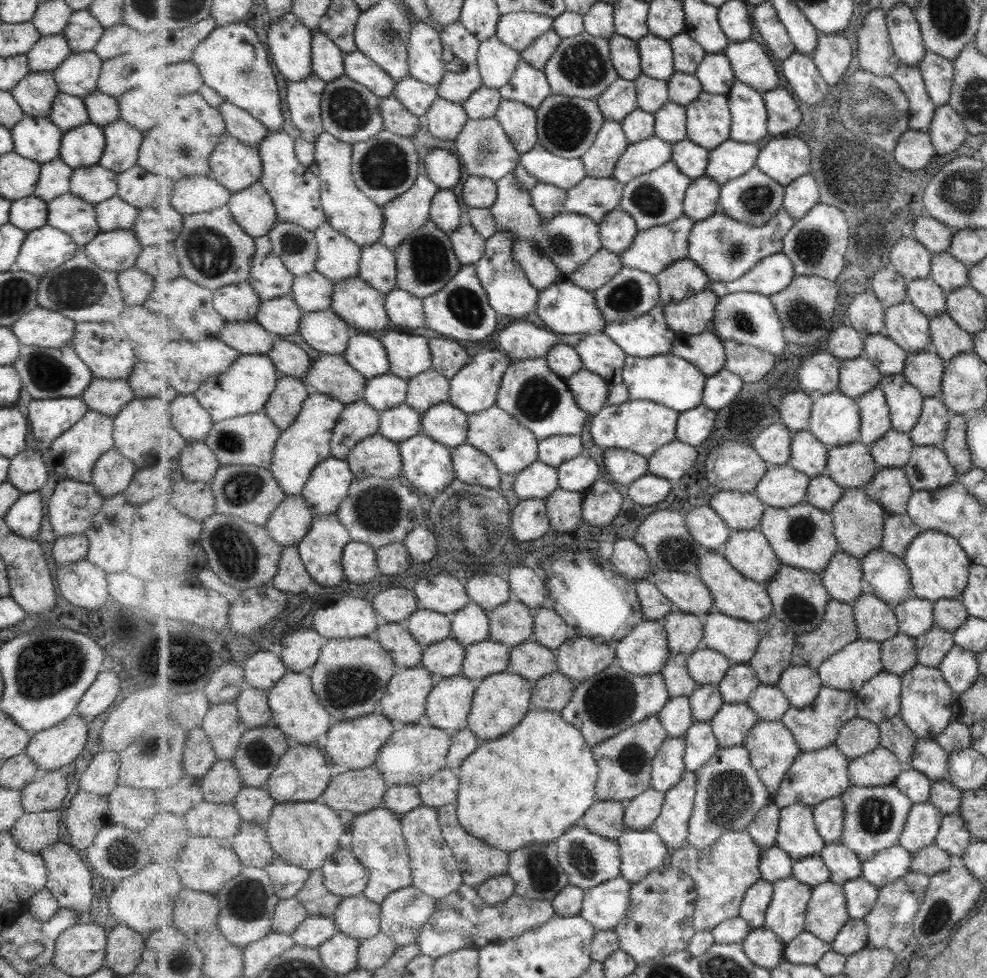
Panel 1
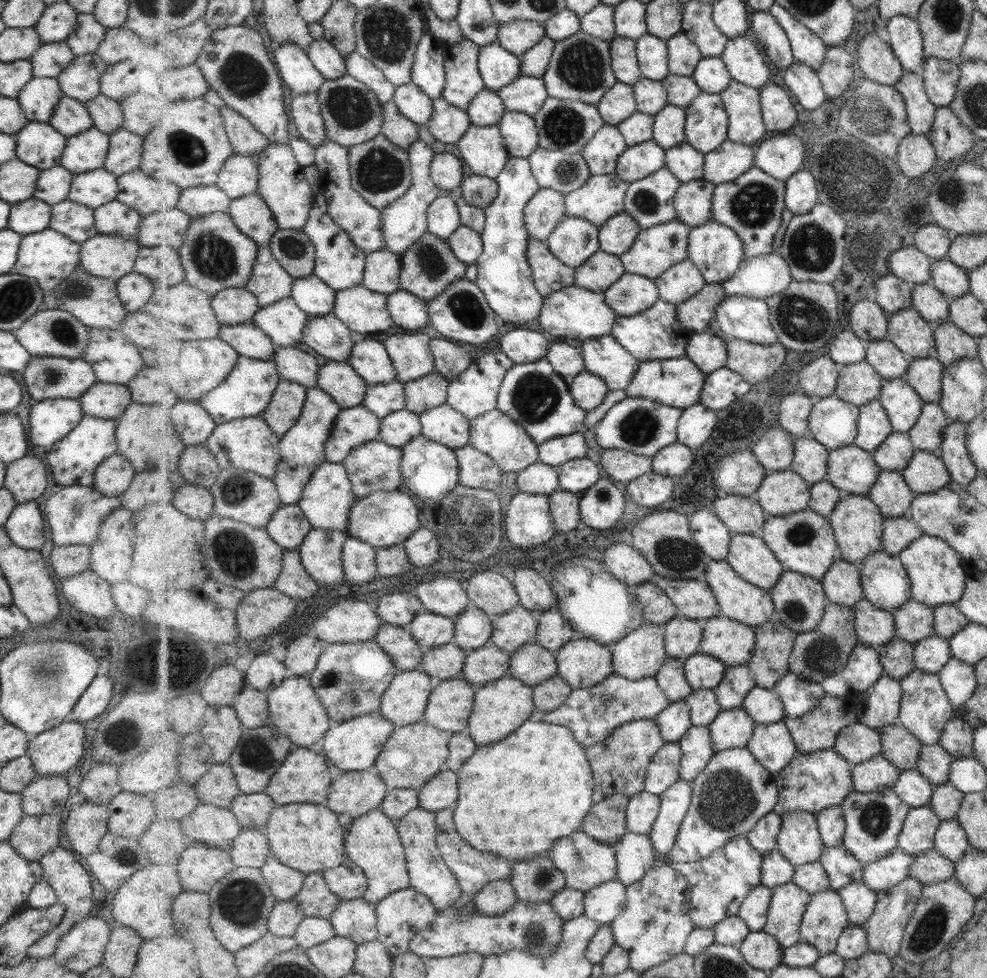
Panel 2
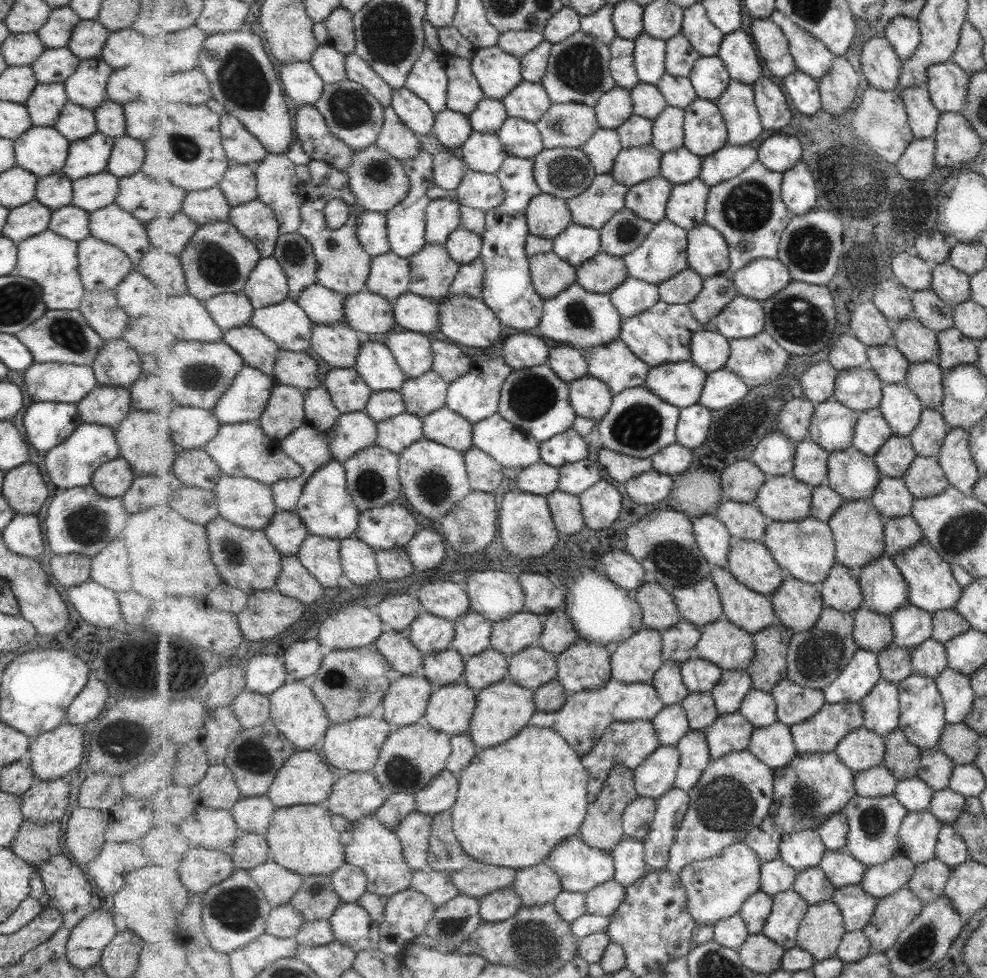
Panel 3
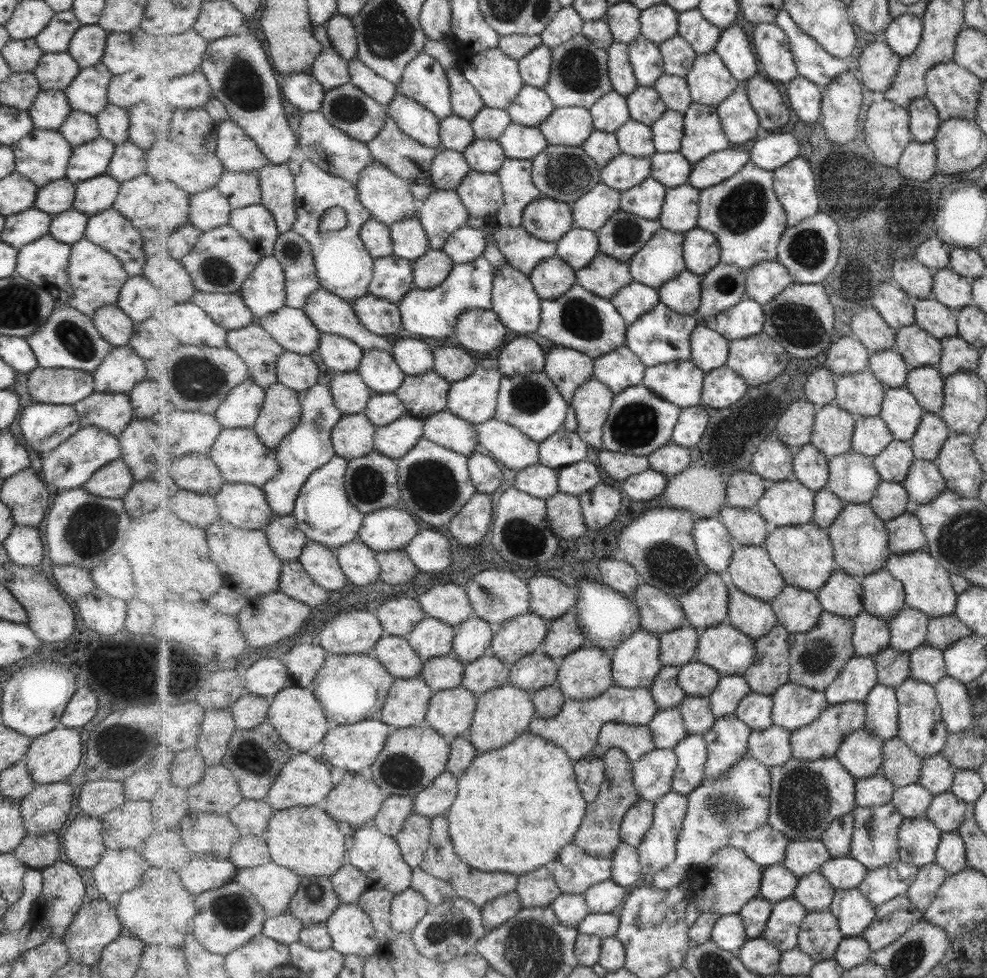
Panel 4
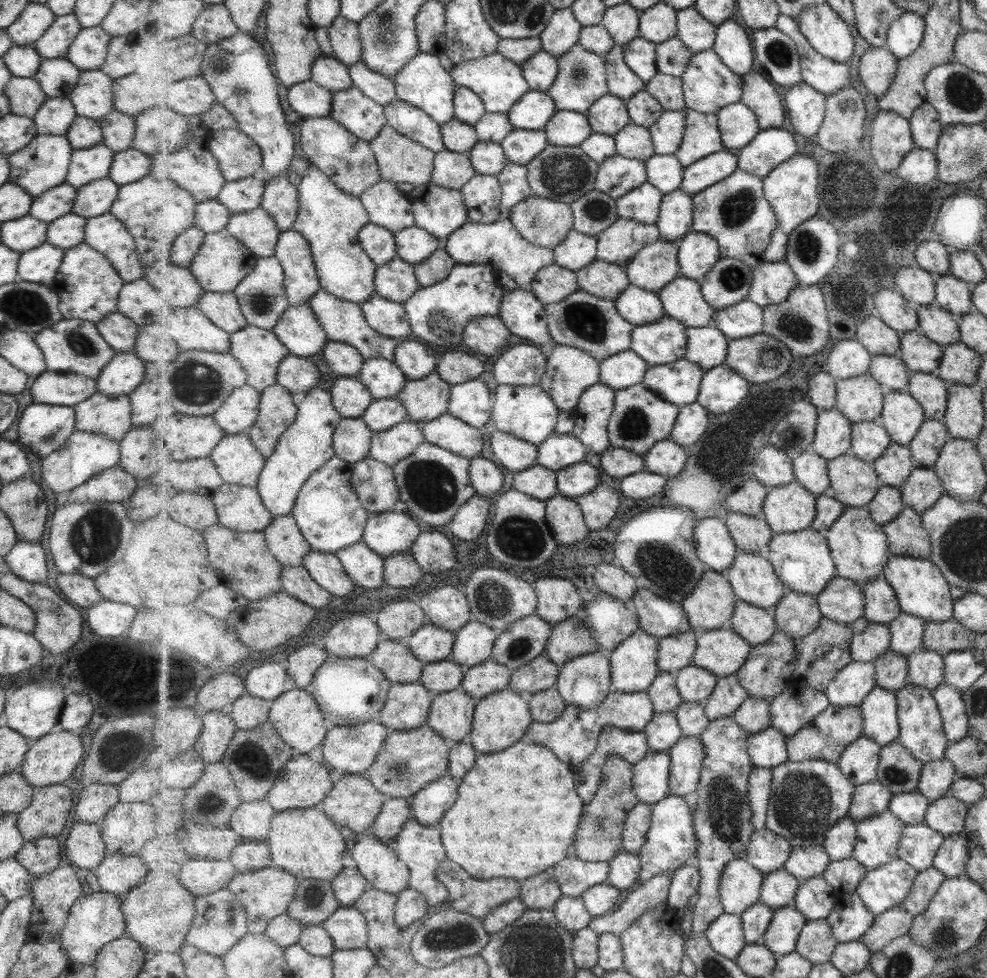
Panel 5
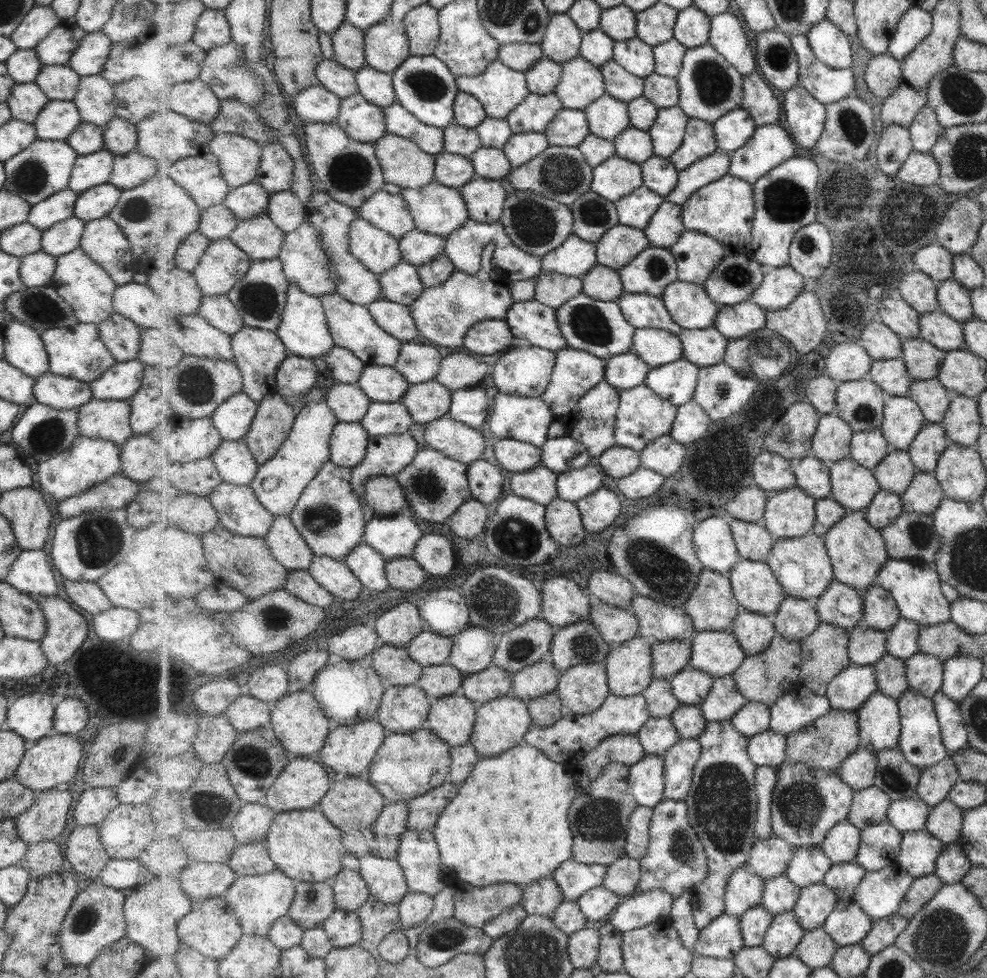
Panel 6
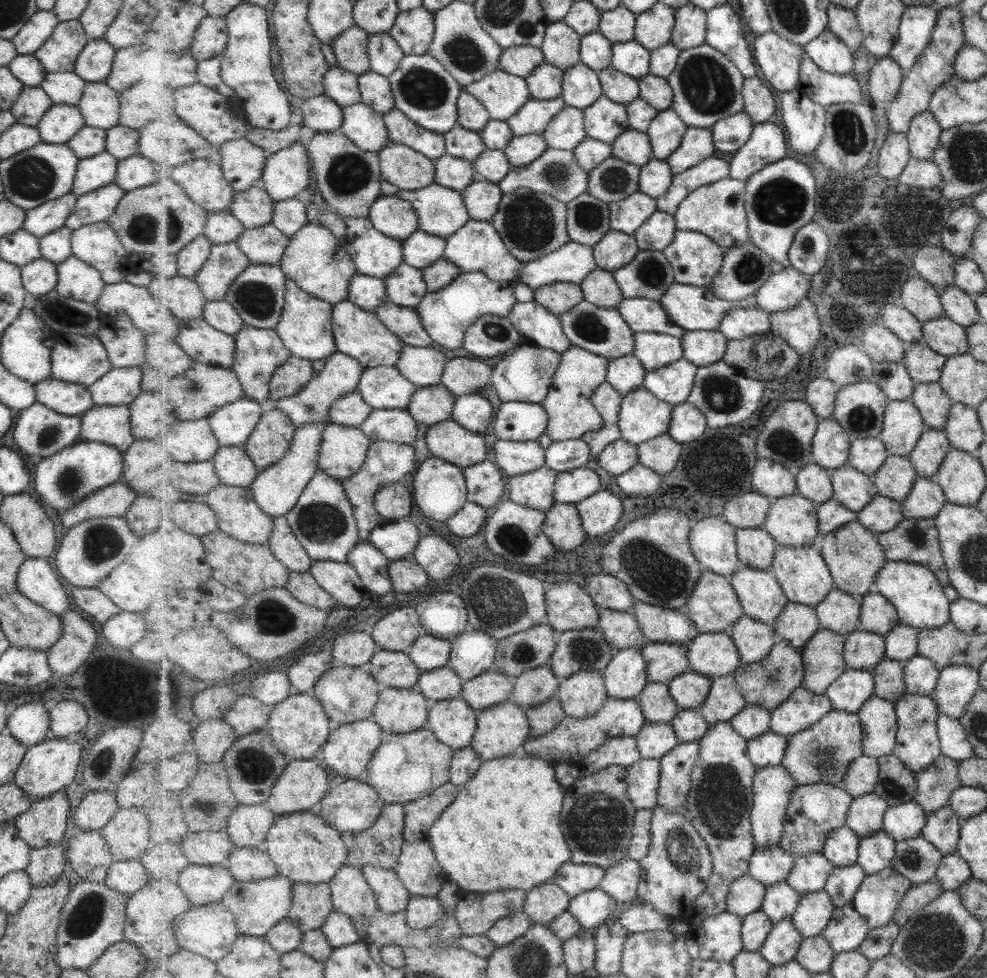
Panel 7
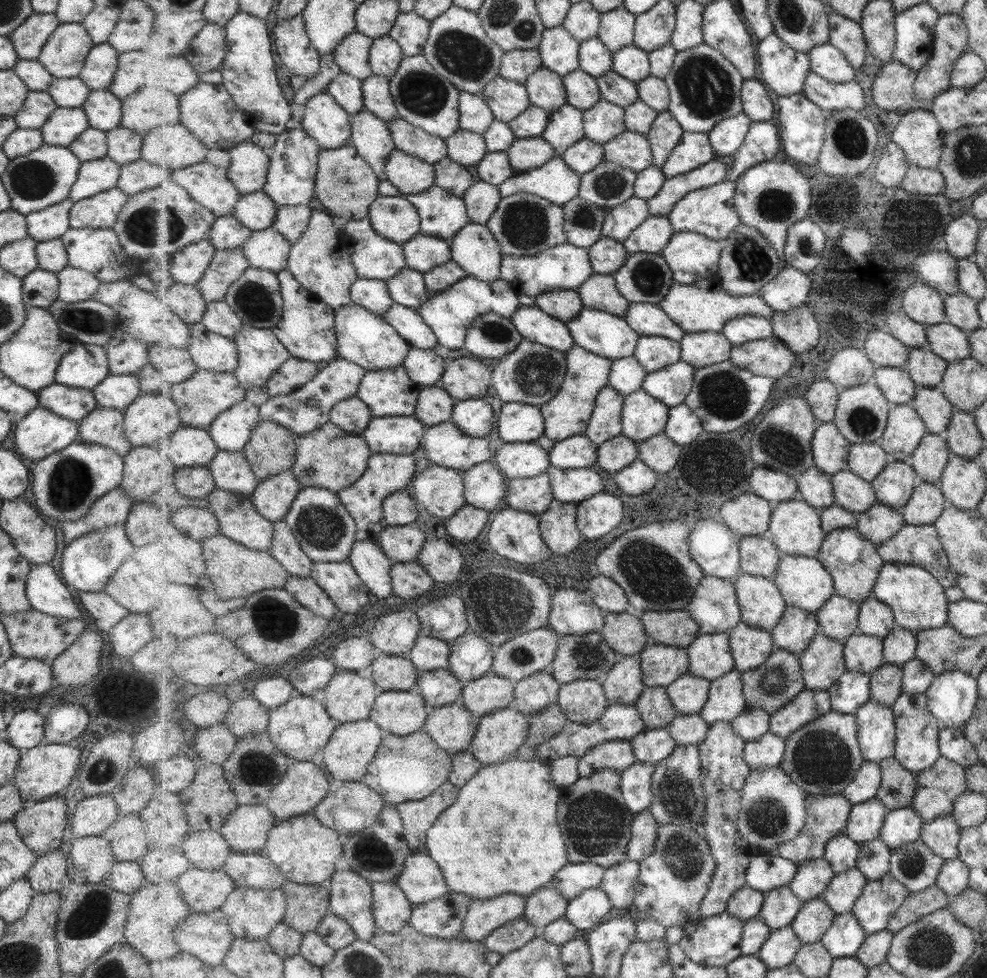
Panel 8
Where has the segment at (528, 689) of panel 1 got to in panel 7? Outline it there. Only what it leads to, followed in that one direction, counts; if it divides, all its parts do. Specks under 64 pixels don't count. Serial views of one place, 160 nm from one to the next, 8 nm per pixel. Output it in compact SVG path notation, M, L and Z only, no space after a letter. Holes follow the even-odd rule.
M509 700L479 712L477 733L470 748L484 761L509 757L521 752L531 738L530 733L531 724L527 711Z

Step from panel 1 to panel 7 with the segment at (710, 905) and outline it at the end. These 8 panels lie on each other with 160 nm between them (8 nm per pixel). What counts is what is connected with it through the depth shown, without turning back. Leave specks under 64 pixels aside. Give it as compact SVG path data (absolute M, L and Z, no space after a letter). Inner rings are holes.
M745 874L735 880L728 894L728 911L740 917L761 910L766 896L767 886Z

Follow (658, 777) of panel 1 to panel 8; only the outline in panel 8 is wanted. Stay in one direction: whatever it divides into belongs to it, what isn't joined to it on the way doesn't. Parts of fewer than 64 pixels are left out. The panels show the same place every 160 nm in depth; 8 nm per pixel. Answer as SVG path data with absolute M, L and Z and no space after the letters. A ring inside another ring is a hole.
M637 761L622 772L621 785L625 804L631 812L647 810L655 795L653 793L654 773L656 765Z

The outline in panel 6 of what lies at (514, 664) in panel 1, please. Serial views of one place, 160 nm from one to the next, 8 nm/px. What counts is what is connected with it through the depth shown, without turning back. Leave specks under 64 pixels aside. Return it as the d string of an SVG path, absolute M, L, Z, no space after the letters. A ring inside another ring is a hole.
M550 658L536 662L514 674L512 693L530 700L555 692L560 684L561 673Z

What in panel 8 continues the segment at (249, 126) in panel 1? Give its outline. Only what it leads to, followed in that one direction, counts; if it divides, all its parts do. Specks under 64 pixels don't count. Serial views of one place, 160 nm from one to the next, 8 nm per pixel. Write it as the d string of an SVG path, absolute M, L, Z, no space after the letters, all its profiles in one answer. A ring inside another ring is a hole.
M249 140L239 143L229 152L232 163L228 175L238 191L242 195L263 191L272 162L270 156L263 152L263 147Z

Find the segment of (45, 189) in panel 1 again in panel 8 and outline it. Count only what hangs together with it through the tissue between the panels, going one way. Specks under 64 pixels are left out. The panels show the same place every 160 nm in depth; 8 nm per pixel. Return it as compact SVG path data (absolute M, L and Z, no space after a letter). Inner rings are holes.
M68 198L25 215L27 237L35 243L60 239L70 227L68 226L68 212L71 208Z

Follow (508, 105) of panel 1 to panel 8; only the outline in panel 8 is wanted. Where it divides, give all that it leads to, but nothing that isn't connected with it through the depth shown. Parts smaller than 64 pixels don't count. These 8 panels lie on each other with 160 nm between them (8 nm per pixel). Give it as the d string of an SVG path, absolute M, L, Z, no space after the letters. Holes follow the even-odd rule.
M542 136L517 138L512 147L507 150L512 167L517 172L529 171L547 164L558 156L556 148Z

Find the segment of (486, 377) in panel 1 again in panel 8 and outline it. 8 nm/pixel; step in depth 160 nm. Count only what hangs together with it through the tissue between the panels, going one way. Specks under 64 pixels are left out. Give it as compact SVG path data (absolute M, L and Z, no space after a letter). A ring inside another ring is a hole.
M484 399L457 400L452 421L469 436L489 436L493 430L493 406Z

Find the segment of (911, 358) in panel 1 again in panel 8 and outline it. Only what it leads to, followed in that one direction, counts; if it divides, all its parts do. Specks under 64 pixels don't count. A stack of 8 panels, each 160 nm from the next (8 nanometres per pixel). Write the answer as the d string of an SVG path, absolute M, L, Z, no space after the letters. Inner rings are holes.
M919 386L912 405L924 420L929 433L944 435L951 416L951 403L944 392L933 387Z

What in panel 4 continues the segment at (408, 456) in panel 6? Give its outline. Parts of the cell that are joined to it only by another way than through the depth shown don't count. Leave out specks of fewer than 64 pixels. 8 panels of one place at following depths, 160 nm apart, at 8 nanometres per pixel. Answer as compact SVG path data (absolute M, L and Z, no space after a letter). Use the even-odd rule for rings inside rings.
M405 414L387 426L377 426L375 450L399 460L424 438L424 418Z

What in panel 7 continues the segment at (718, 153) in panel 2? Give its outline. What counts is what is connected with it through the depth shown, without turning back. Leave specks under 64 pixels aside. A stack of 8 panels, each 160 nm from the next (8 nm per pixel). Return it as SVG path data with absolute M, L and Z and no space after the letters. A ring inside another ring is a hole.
M713 156L702 160L696 167L689 167L687 171L675 175L669 190L656 200L658 210L674 215L693 191L727 178L730 171L731 164L727 160Z

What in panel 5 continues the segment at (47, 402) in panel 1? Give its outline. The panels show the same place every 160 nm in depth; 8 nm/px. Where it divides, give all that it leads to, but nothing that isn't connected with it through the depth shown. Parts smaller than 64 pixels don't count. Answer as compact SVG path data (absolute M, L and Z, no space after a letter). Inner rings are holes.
M31 404L17 422L17 438L41 460L57 450L74 431L72 407Z

